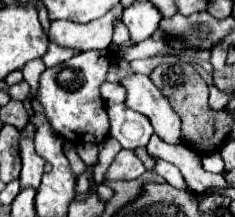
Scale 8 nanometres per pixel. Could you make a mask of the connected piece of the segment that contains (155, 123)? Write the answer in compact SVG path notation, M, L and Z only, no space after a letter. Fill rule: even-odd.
M126 75L120 79L120 85L126 89L124 105L146 115L154 131L168 143L184 143L180 135L180 117L172 111L168 99L154 87L146 75Z

